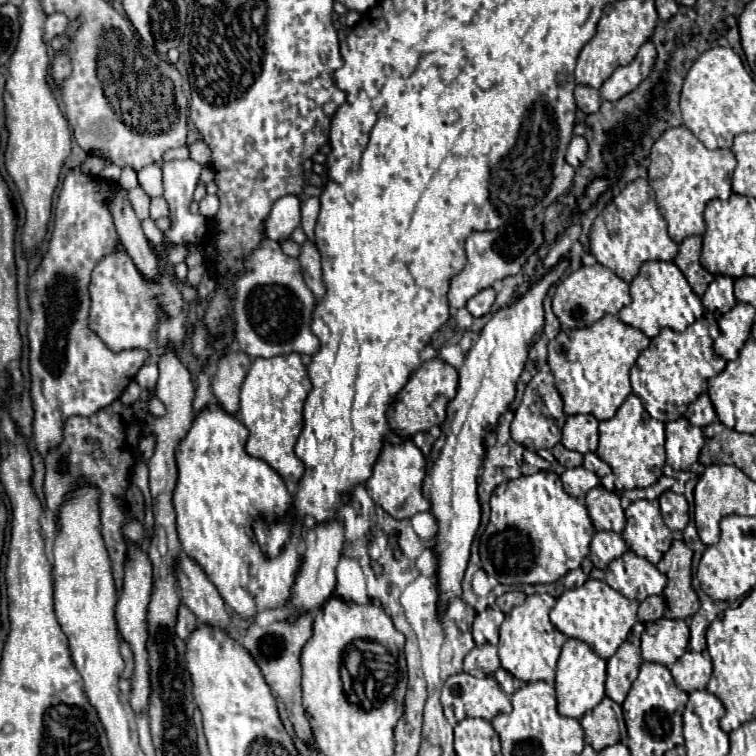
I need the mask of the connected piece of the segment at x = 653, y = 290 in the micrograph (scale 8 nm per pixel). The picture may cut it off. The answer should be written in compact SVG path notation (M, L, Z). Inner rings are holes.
M646 261L640 267L640 273L630 283L630 295L632 303L622 307L618 317L626 325L640 329L648 337L656 337L664 327L684 331L696 320L693 310L700 310L703 313L701 298L692 291L682 271L672 261Z

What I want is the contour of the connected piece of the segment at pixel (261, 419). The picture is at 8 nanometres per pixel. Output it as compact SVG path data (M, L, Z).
M300 353L278 355L270 359L254 359L240 395L240 419L250 431L246 451L266 461L284 481L298 483L304 475L304 463L296 457L294 445L302 431L302 409L312 389L306 365Z

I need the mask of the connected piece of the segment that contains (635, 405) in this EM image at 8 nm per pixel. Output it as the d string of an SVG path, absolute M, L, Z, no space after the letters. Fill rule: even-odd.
M628 395L616 415L600 423L600 445L596 455L612 467L618 491L650 487L662 477L662 467L666 463L664 423L650 417L640 397Z

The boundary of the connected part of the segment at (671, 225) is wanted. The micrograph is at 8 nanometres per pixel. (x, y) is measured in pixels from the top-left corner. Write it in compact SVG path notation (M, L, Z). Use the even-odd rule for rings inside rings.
M684 125L666 129L652 145L648 183L656 193L662 217L668 223L668 235L682 243L690 235L704 233L704 207L710 199L728 199L732 195L732 171L736 157L730 149L706 149Z

